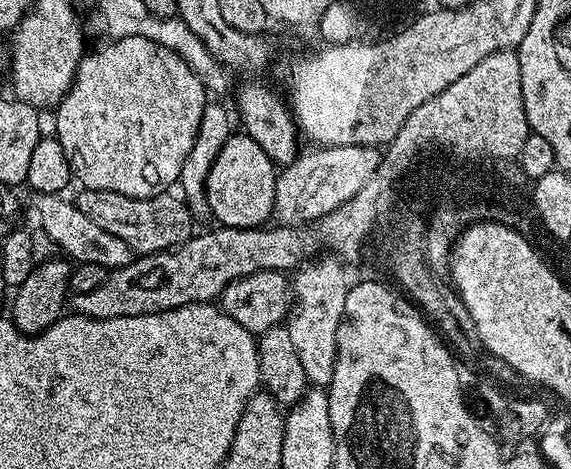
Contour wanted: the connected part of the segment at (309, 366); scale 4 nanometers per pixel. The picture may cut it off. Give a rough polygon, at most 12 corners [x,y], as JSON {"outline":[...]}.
{"outline":[[309,259],[286,324],[309,386],[334,379],[345,262]]}

